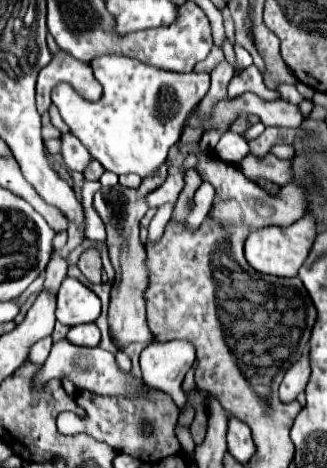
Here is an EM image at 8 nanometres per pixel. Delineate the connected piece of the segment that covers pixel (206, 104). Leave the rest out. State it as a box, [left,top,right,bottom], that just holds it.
[201,60,235,114]

